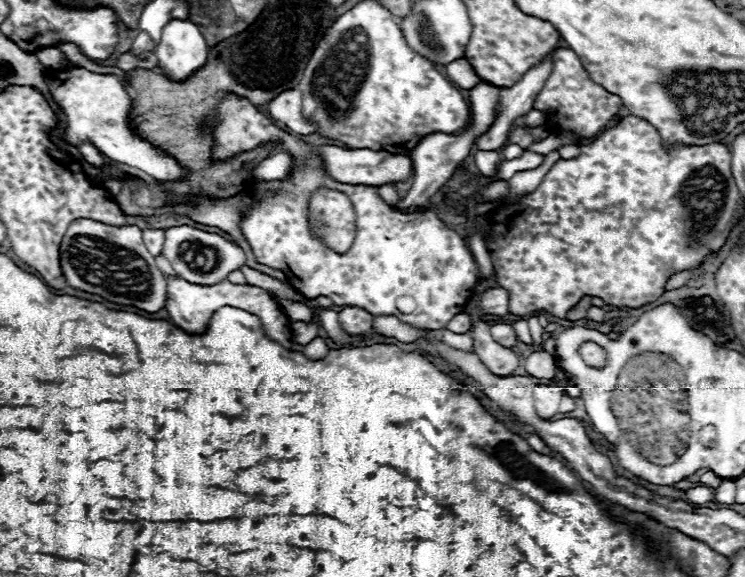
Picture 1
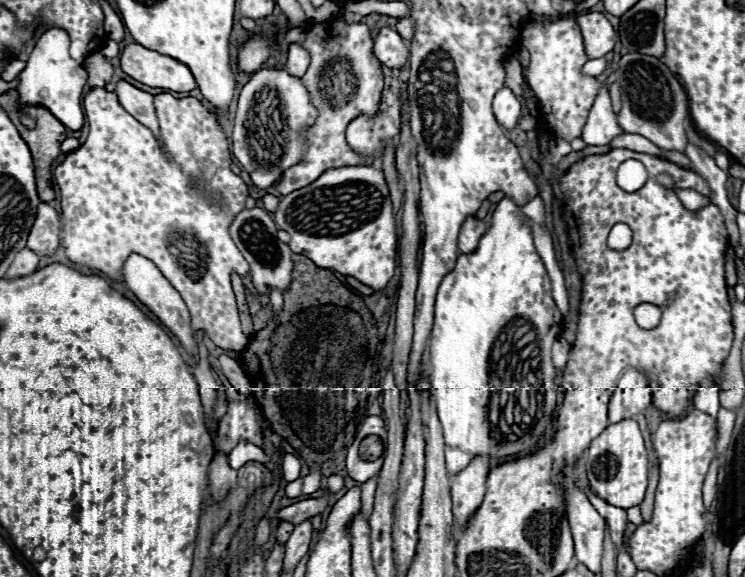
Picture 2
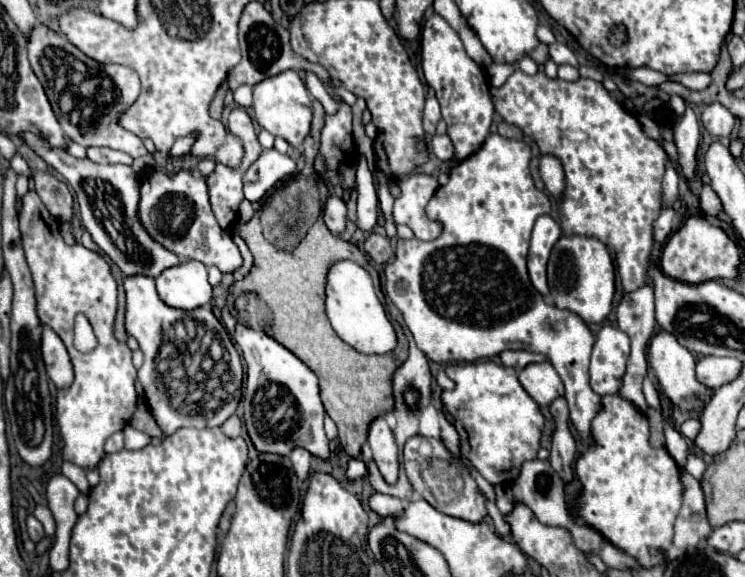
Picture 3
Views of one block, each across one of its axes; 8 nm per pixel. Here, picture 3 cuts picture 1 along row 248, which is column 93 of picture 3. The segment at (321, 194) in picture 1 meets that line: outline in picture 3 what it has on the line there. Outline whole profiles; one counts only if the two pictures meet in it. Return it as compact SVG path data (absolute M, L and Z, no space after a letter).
M84 314L76 316L76 328L74 328L74 344L80 352L90 352L96 348L96 336L92 332L90 322Z

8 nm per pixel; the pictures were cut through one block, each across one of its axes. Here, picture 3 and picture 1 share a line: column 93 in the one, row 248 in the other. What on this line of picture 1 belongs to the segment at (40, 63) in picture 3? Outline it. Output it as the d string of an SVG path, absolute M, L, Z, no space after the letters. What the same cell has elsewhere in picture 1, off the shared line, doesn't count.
M80 218L72 222L60 242L60 268L66 278L66 282L72 288L98 294L114 304L130 304L136 308L142 308L146 312L158 312L164 308L166 300L166 280L162 272L158 270L154 256L146 250L142 242L142 230L138 226L108 226L104 222L96 222L90 218Z

